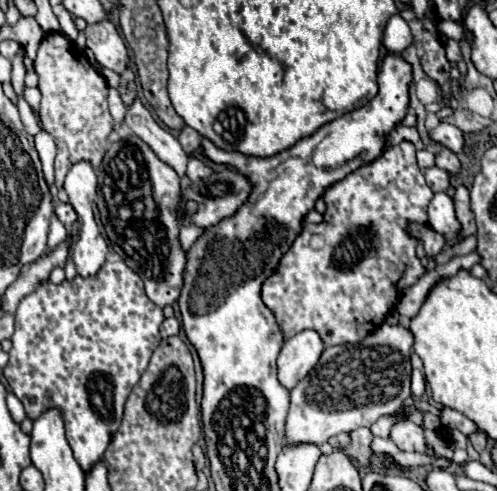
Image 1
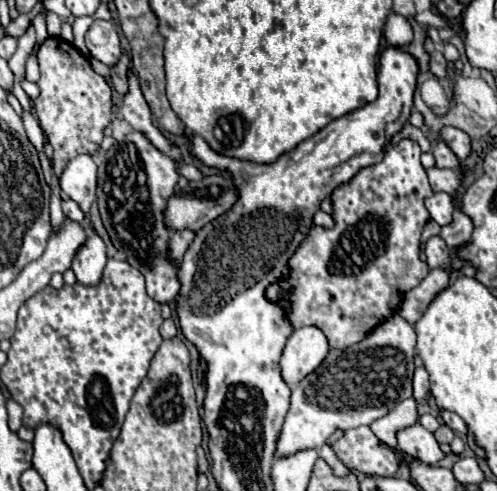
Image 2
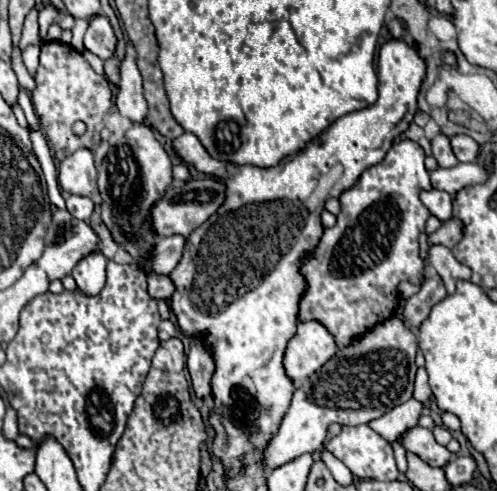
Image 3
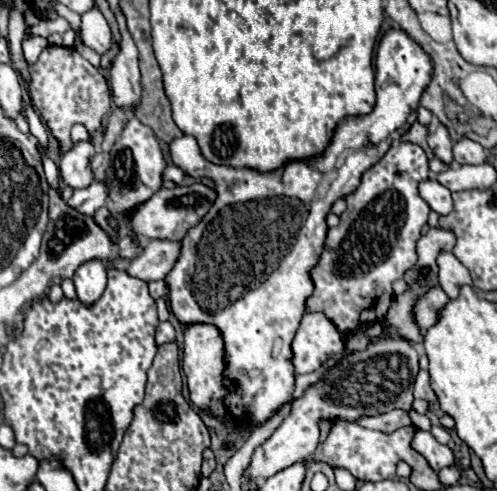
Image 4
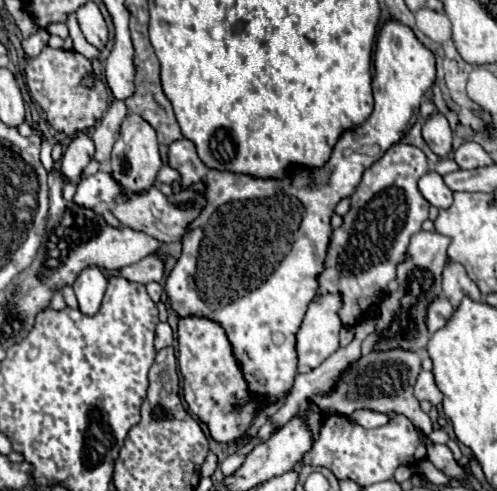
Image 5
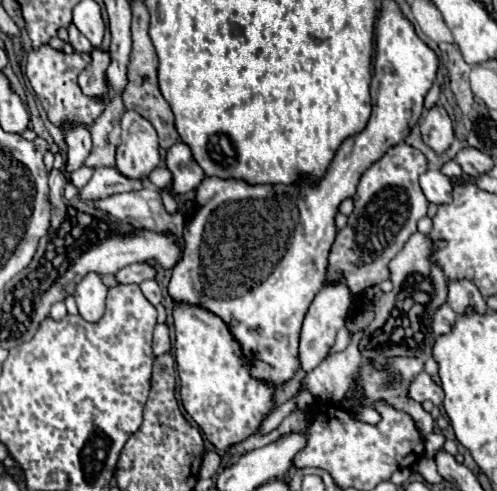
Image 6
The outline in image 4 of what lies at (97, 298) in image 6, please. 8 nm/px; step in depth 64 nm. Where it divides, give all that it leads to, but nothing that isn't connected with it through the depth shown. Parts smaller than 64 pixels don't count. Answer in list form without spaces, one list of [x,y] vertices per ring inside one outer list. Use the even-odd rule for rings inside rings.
[[[90,260],[88,264],[82,264],[76,270],[74,276],[74,286],[76,286],[76,294],[78,300],[84,306],[92,306],[100,300],[100,296],[104,294],[107,285],[107,264],[100,260]]]

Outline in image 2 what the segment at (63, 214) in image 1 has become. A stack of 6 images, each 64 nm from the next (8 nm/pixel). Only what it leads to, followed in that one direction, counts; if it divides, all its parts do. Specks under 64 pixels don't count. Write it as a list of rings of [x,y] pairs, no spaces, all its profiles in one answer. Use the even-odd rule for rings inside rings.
[[[64,200],[62,202],[62,210],[64,210],[64,216],[70,218],[70,220],[76,220],[76,222],[82,222],[86,218],[86,214],[80,210],[80,206],[74,202],[74,200]]]

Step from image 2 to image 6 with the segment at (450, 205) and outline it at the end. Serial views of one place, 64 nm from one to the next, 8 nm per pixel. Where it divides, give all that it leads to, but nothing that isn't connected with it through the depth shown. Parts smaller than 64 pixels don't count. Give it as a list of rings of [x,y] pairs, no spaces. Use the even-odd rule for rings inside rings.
[[[430,168],[420,176],[420,186],[428,202],[446,204],[452,202],[452,180],[444,176],[440,170]]]

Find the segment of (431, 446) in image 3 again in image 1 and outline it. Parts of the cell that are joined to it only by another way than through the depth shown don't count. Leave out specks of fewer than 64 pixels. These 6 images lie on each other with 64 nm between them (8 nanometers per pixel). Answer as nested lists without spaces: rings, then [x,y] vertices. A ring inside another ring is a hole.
[[[398,422],[392,426],[392,432],[390,432],[390,438],[392,442],[400,448],[400,450],[406,450],[406,452],[420,452],[420,454],[428,454],[428,456],[434,456],[434,450],[432,446],[426,442],[426,436],[424,436],[424,428],[414,424],[414,422]]]

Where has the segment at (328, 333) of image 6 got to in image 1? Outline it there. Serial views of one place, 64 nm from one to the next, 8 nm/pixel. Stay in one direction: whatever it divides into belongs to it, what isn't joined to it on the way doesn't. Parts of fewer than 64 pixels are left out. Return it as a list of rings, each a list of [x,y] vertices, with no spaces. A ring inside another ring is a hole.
[[[302,330],[284,342],[278,356],[278,380],[292,390],[320,360],[324,342],[316,330]]]

